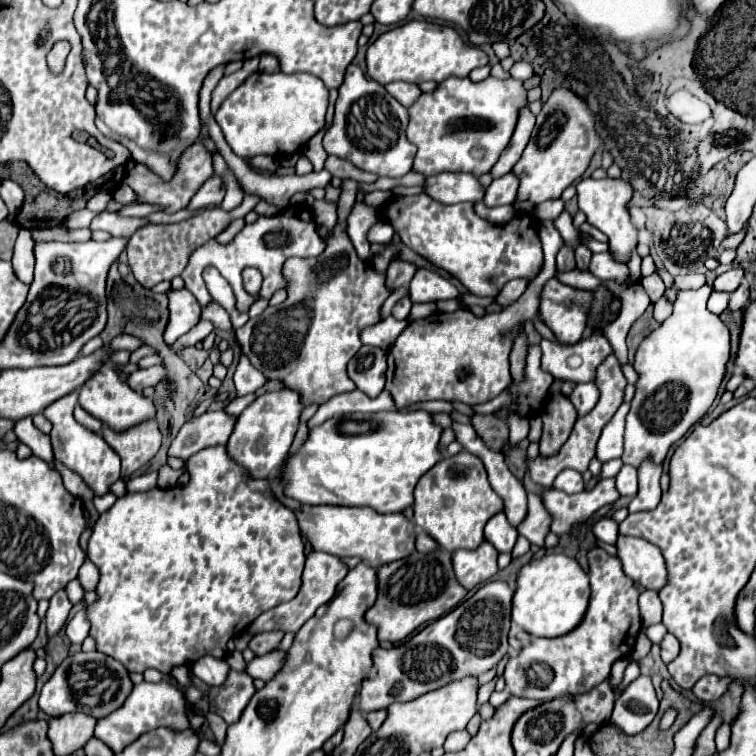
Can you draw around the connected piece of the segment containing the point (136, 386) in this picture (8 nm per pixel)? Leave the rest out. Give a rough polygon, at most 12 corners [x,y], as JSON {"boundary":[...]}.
{"boundary":[[151,366],[129,374],[133,390],[157,386],[169,376],[165,366]]}

